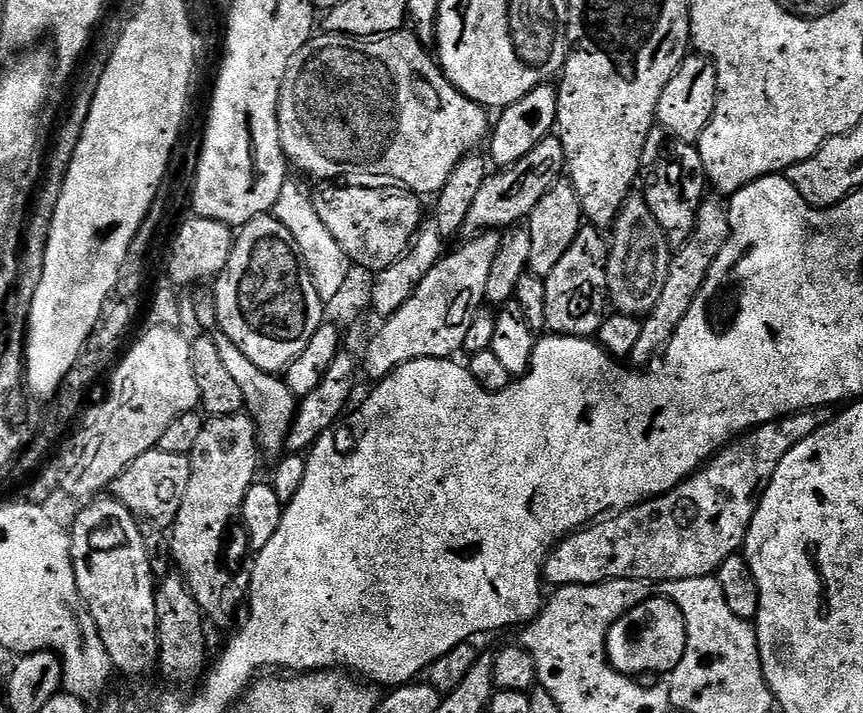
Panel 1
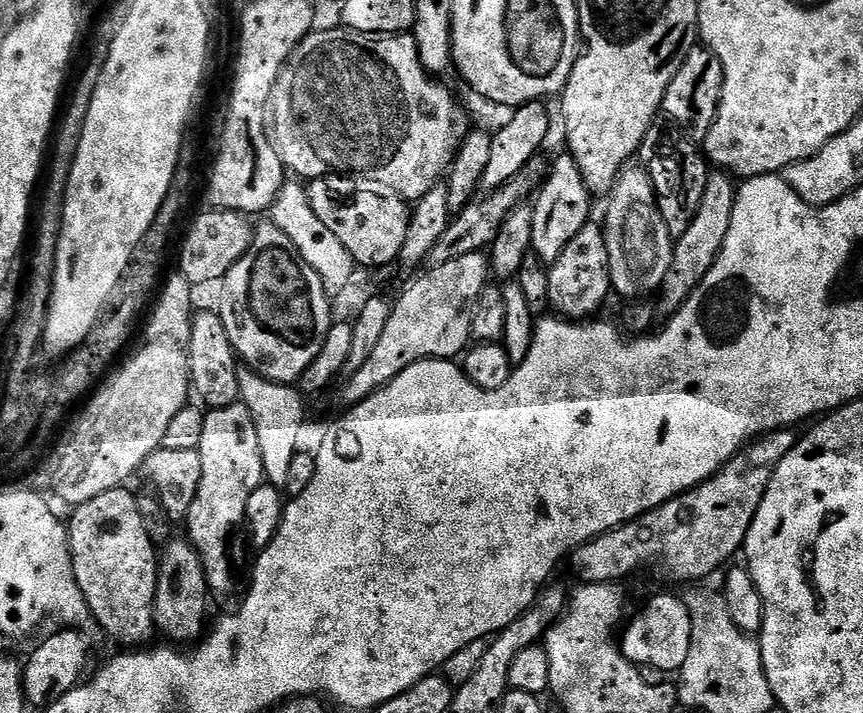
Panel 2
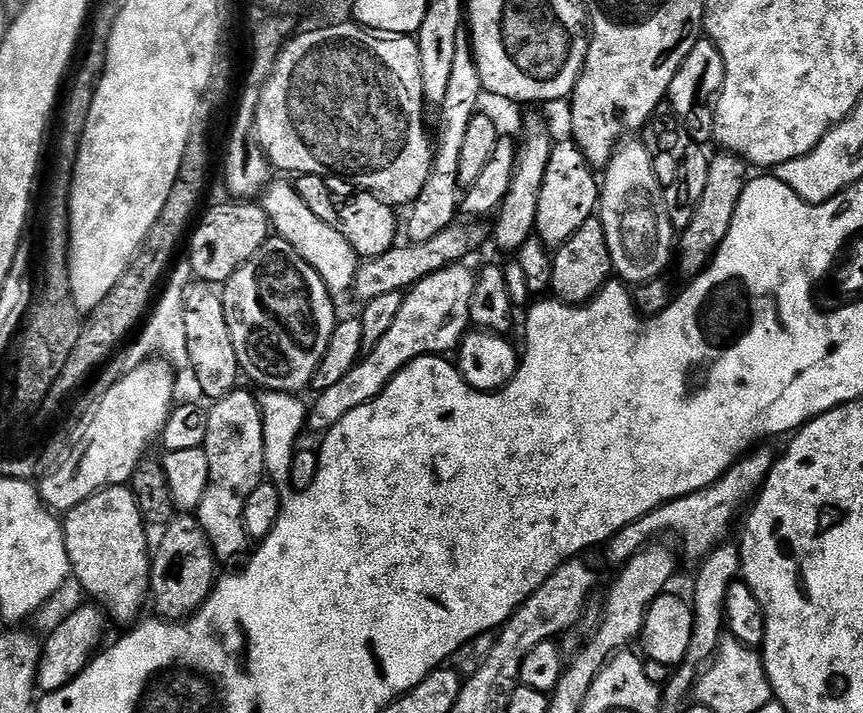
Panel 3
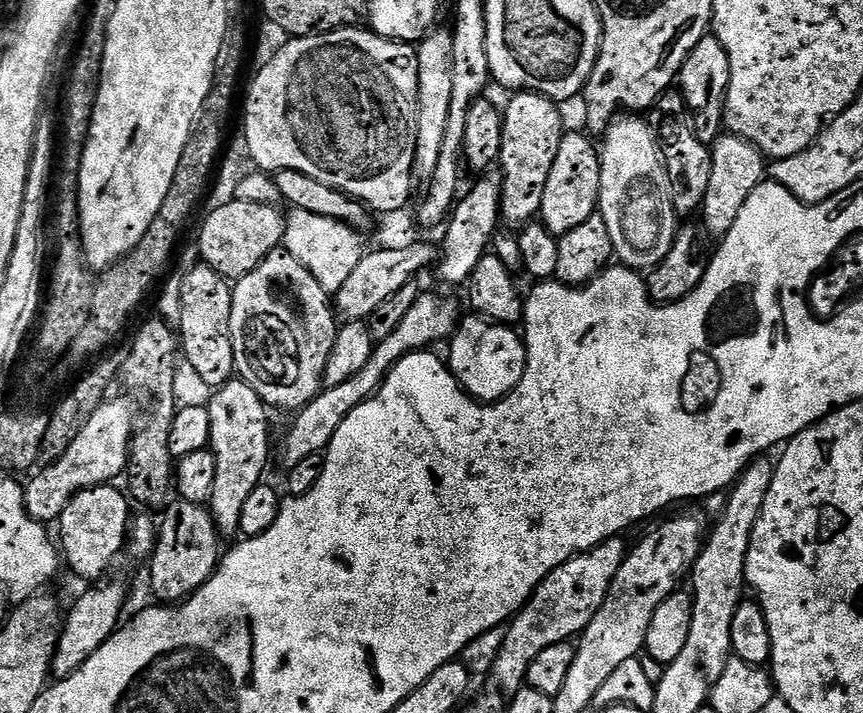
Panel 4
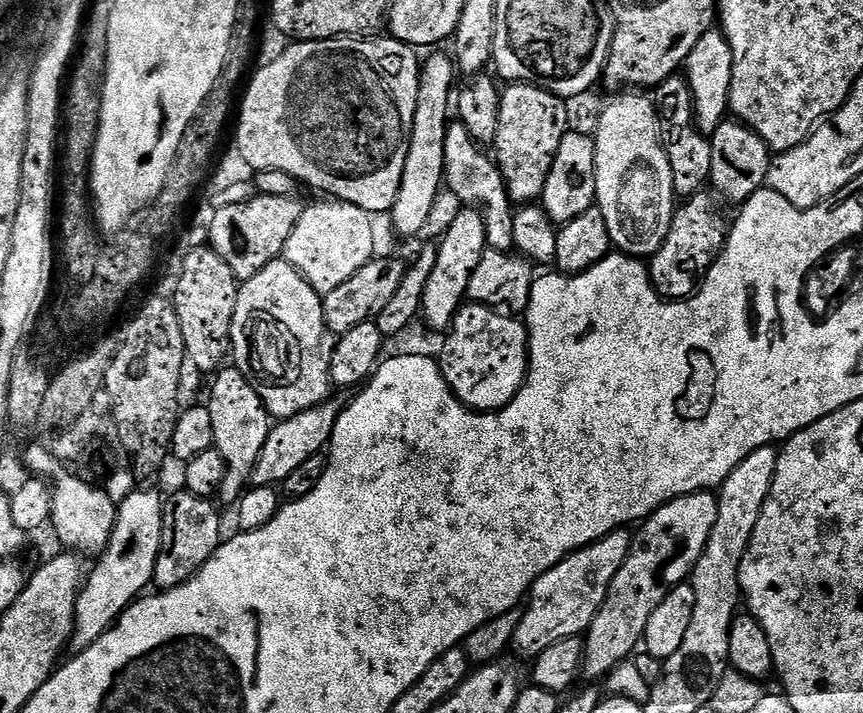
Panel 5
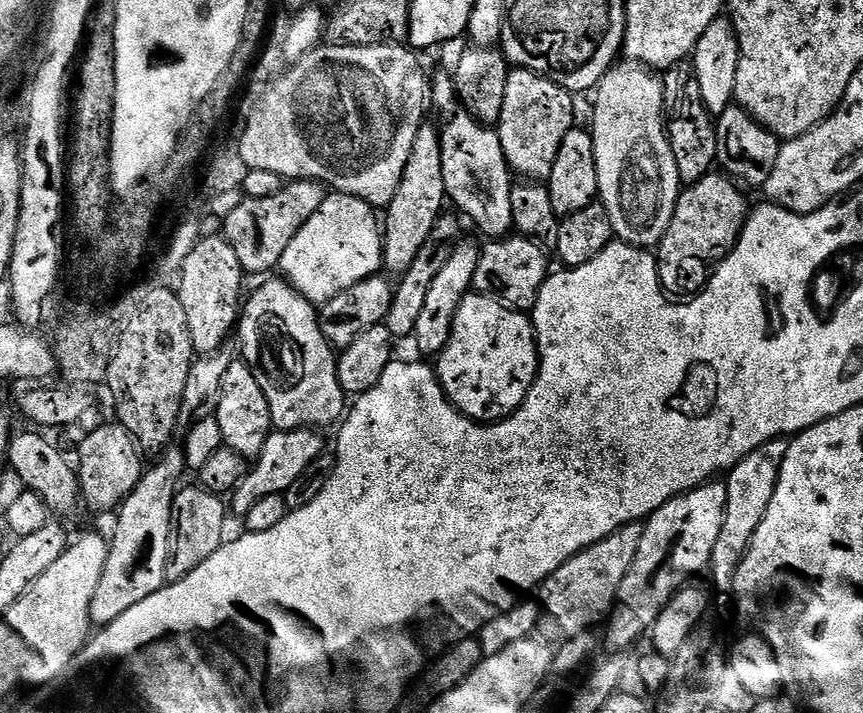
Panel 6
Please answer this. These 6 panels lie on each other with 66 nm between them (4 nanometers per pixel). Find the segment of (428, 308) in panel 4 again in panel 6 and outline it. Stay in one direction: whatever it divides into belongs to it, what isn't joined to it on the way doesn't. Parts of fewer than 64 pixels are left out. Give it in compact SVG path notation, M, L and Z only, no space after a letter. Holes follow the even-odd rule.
M290 428L287 430L273 430L266 438L259 456L255 457L256 464L247 469L238 487L230 493L230 508L237 517L242 518L258 502L258 498L266 498L266 494L282 494L294 481L298 474L318 458L318 454L326 451L326 444L319 436L319 431L312 428ZM232 499L232 500L231 500ZM236 511L236 512L235 512Z

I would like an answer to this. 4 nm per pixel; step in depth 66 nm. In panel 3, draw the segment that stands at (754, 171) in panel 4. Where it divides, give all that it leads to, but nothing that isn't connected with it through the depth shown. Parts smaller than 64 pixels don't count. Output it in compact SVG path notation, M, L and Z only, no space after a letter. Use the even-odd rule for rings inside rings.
M721 151L719 155L713 155L709 159L706 190L702 190L702 202L698 202L698 210L694 210L690 226L686 226L678 236L678 264L680 260L680 272L688 276L687 278L699 276L712 263L726 234L730 234L730 222L734 222L734 210L738 210L738 198L742 198L742 190L750 179L748 173L750 168L743 156L734 156L726 151Z

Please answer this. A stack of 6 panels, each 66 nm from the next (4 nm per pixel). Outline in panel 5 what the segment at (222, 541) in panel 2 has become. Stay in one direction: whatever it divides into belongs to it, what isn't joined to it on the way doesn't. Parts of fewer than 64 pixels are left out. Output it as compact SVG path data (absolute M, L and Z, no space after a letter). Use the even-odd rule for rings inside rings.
M225 366L215 373L212 393L206 400L210 410L210 422L214 422L214 446L226 462L226 478L218 496L229 506L235 505L249 487L252 471L256 469L262 446L266 446L270 417L262 398L254 386L235 366Z

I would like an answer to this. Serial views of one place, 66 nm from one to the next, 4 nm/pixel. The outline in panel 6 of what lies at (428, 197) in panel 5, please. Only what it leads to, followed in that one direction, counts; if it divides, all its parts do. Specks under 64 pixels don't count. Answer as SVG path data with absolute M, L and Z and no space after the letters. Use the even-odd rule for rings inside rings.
M431 122L421 124L418 138L410 149L410 159L406 170L402 170L402 182L398 182L398 194L388 203L386 215L382 220L382 247L384 249L383 267L389 273L402 274L418 258L418 250L424 248L426 238L436 225L436 219L445 211L446 197L442 182L442 142L437 125Z

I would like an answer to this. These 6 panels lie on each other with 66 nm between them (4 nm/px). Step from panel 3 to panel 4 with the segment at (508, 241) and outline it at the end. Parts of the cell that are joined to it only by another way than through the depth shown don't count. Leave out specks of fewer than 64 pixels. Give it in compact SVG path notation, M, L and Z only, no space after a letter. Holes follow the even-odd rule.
M517 91L508 105L503 105L502 150L498 161L501 174L500 218L512 230L519 230L531 224L540 215L542 193L550 179L558 145L566 131L561 105L546 98L541 92Z

